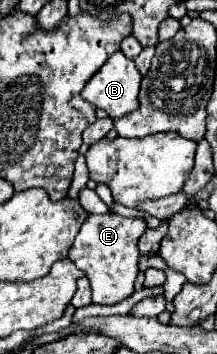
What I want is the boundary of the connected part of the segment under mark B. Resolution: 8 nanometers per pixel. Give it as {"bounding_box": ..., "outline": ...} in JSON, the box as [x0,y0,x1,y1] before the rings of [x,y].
{"bounding_box":[81,51,141,119],"outline":[[[121,51],[115,53],[115,59],[109,59],[85,85],[85,89],[81,91],[81,97],[89,103],[93,103],[97,109],[107,111],[107,115],[111,119],[115,117],[123,117],[131,111],[135,111],[139,107],[139,87],[141,87],[141,73],[135,69],[135,63],[131,59],[127,59]]]}

